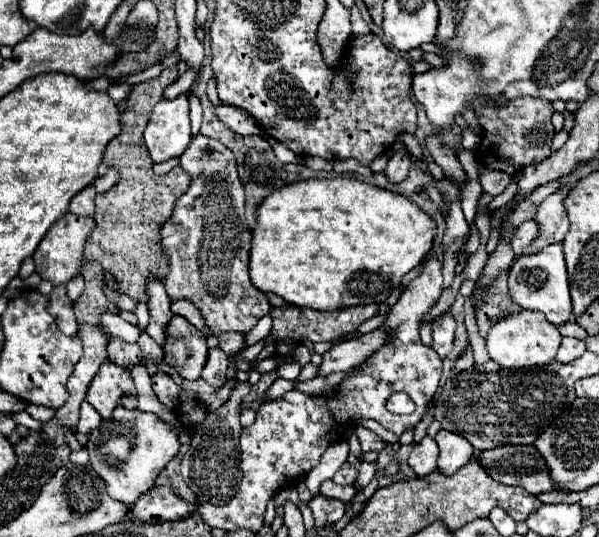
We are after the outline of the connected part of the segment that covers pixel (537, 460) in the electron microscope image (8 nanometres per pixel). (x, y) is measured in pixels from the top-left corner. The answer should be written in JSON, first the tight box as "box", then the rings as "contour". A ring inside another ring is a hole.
{"box":[475,445,557,495],"contour":[[[503,445],[489,451],[475,451],[489,475],[505,485],[519,485],[527,493],[539,495],[557,491],[549,467],[535,445]]]}

